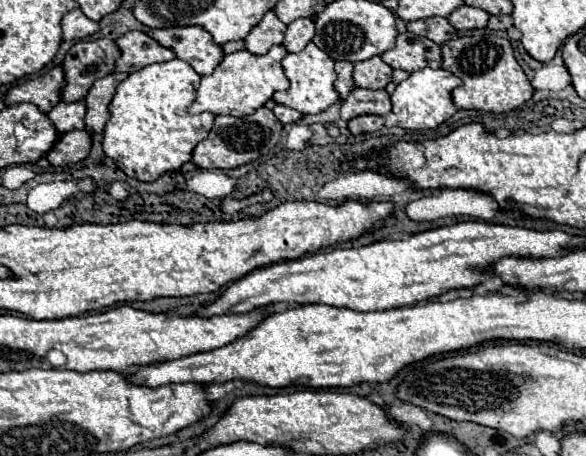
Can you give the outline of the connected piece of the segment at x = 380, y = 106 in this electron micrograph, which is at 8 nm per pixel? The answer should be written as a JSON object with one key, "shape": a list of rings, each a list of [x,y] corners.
{"shape":[[[355,87],[349,97],[343,101],[341,107],[341,119],[349,121],[357,115],[387,115],[393,109],[393,103],[389,99],[389,93],[385,89],[371,91]]]}

